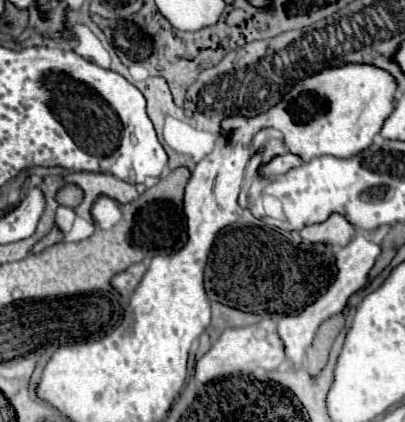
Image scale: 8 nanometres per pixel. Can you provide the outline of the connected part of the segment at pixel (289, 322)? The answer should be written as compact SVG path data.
M357 233L357 235L349 241L349 245L345 245L343 249L339 249L339 251L335 253L337 277L335 277L335 281L329 285L327 293L319 295L319 297L317 297L311 305L307 305L299 315L281 315L281 317L279 317L279 335L283 337L283 343L287 345L287 359L293 363L293 367L297 367L297 369L301 367L301 355L309 349L309 345L311 345L311 341L313 341L313 337L315 337L317 327L319 327L327 317L331 317L331 315L335 315L335 313L341 313L341 311L345 309L345 305L347 305L347 299L349 299L355 291L359 291L361 287L365 287L365 283L367 283L367 273L369 273L369 269L373 267L373 263L375 263L375 259L379 257L379 253L381 253L381 247L379 247L379 245L375 245L375 243L371 243L369 239L365 239L363 233Z

